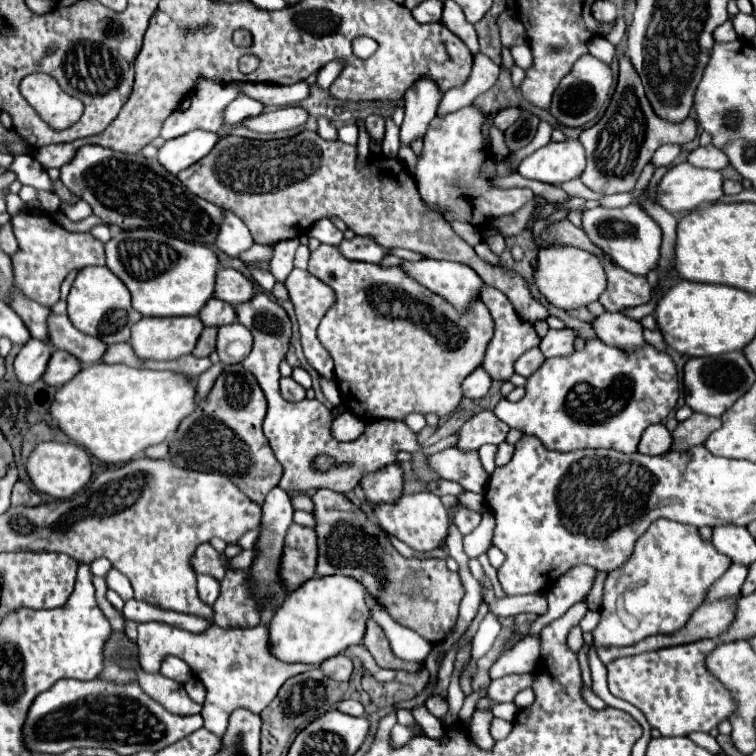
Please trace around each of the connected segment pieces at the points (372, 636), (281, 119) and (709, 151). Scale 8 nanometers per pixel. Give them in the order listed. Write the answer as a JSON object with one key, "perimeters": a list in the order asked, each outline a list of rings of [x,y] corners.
{"perimeters":[[[[368,624],[366,626],[366,634],[364,634],[364,642],[362,644],[368,648],[368,652],[372,654],[376,664],[382,666],[382,668],[414,672],[414,670],[418,670],[422,666],[418,662],[404,662],[404,660],[396,658],[394,652],[390,650],[390,644],[388,644],[382,628],[378,624]]],[[[286,106],[286,108],[278,108],[254,118],[248,118],[244,122],[246,128],[254,130],[254,132],[284,132],[284,130],[294,130],[304,126],[308,120],[308,112],[300,106]]],[[[708,144],[708,146],[698,146],[696,150],[690,152],[690,164],[696,168],[722,170],[728,166],[728,158],[724,156],[724,152],[720,152],[712,144]]]]}

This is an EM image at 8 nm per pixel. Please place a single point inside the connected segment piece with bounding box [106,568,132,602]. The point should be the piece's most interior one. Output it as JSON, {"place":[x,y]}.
{"place":[118,582]}

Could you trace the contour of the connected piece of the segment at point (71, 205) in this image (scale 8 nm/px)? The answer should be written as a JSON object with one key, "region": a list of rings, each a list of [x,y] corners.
{"region":[[[76,200],[76,202],[62,202],[62,210],[70,220],[82,220],[86,216],[92,214],[92,210],[88,208],[88,204],[84,204],[84,200]]]}

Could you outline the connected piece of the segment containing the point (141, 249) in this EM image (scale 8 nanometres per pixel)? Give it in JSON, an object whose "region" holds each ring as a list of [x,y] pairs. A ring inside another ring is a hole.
{"region":[[[138,228],[118,232],[104,248],[106,266],[126,284],[132,296],[132,308],[142,316],[196,316],[206,300],[212,298],[218,258],[206,246],[164,238],[158,230]]]}

